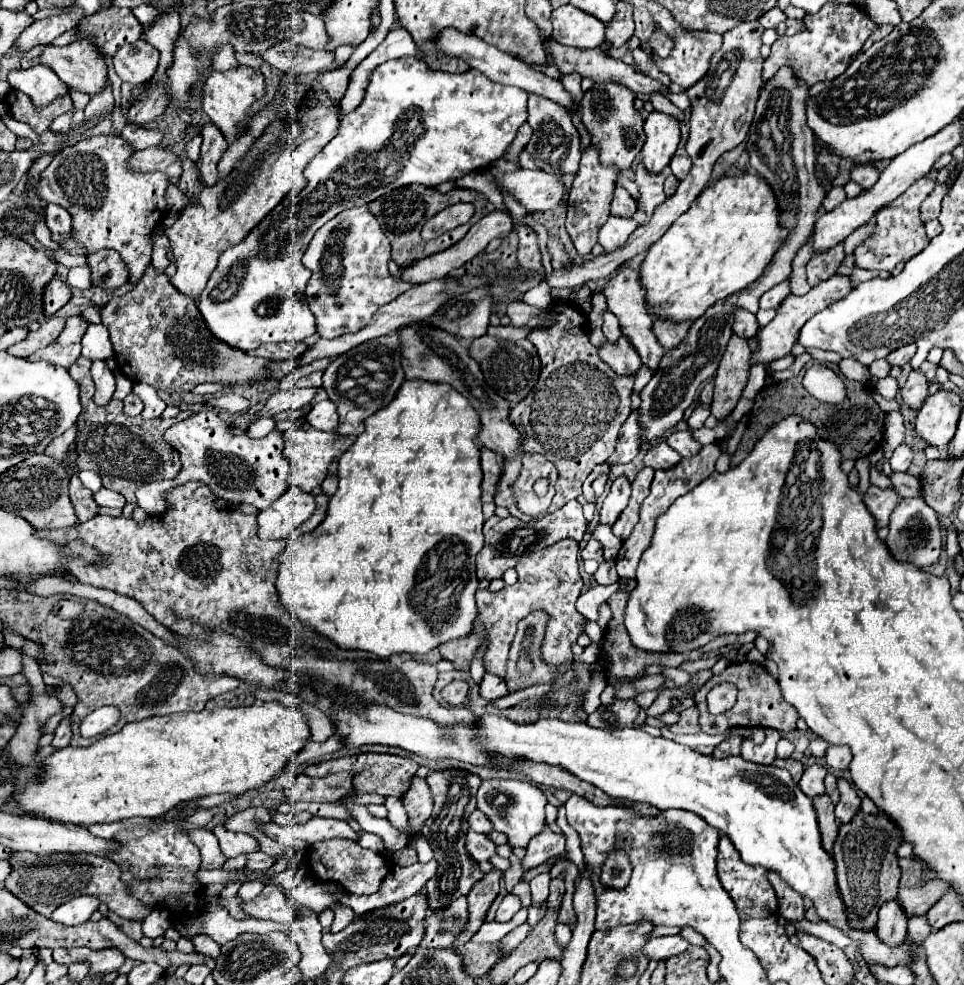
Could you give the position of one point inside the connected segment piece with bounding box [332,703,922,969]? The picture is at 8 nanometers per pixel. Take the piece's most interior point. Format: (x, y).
(770, 822)

